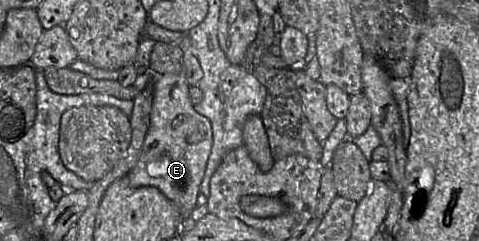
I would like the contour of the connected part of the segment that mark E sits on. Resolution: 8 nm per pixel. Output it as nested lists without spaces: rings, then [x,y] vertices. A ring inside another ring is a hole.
[[[184,72],[157,77],[151,82],[153,103],[149,130],[136,165],[127,174],[131,187],[153,186],[173,202],[182,217],[197,206],[200,185],[213,144],[212,124],[198,114],[189,96]]]

